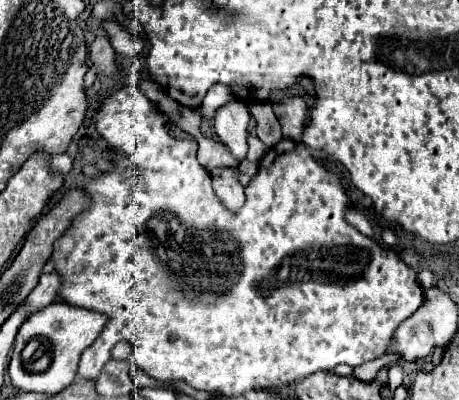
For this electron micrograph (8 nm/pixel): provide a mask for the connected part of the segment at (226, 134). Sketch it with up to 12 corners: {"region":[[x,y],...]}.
{"region":[[248,107],[216,109],[216,135],[238,159],[248,153]]}

